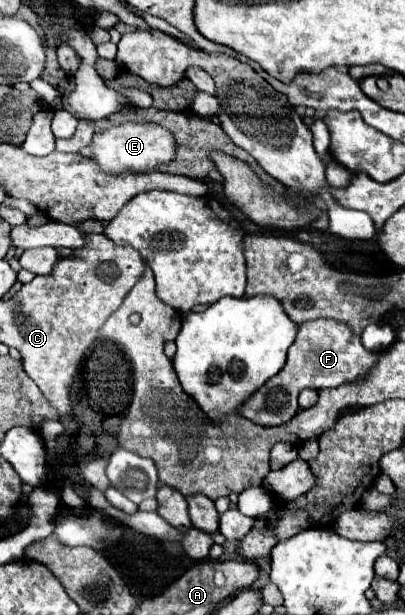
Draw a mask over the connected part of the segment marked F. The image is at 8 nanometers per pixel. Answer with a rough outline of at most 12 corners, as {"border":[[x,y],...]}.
{"border":[[346,324],[300,326],[284,368],[240,414],[286,424],[304,388],[362,380],[378,360]]}

